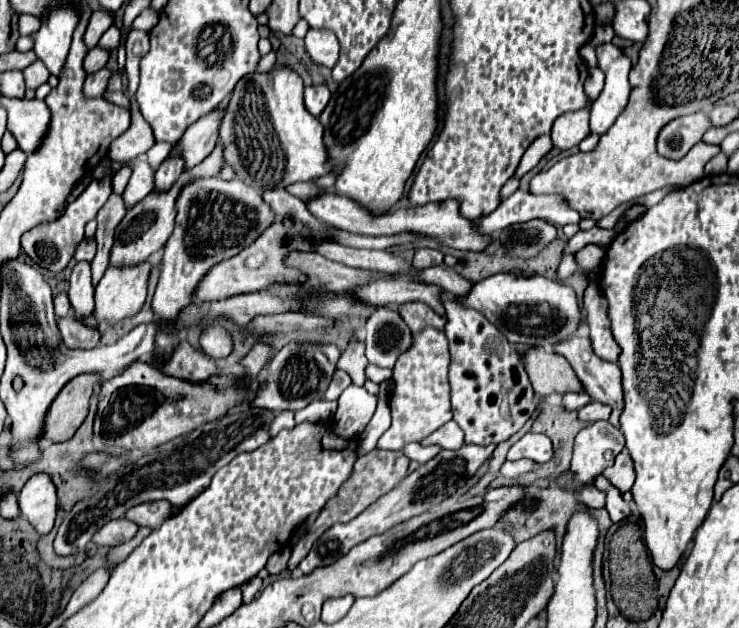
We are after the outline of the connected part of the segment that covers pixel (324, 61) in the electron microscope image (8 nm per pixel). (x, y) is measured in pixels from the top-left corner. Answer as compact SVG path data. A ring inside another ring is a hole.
M309 30L305 36L305 48L311 60L319 66L333 68L339 58L339 42L331 30Z

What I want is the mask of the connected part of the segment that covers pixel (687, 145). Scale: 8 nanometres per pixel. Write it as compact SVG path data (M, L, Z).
M695 112L671 120L659 132L657 138L659 154L671 160L681 160L697 142L701 142L701 136L705 134L705 130L709 130L709 126L711 122L705 112Z

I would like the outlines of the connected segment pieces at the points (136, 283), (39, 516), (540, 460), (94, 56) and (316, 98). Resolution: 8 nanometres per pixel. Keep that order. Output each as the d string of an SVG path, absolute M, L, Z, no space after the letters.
M141 262L137 266L109 266L99 286L95 288L95 316L99 322L117 324L123 318L135 316L147 298L147 280L151 272L151 262Z
M35 474L19 494L21 516L29 520L39 534L49 534L57 514L57 494L47 474Z
M527 432L521 440L517 440L509 452L507 452L507 460L533 460L537 464L545 464L553 458L553 446L551 440L545 434L535 434L535 432Z
M99 46L91 48L89 54L85 56L85 70L87 70L87 74L93 74L99 68L103 68L107 64L107 60L109 60L109 50L99 48Z
M325 84L305 88L305 108L307 108L313 116L319 116L319 114L325 110L329 98L331 98L331 94L329 94L329 88L327 88Z

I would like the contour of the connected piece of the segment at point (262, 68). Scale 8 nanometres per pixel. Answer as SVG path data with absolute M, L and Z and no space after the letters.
M271 51L269 54L262 56L259 60L257 73L267 73L270 72L276 64L276 53Z

